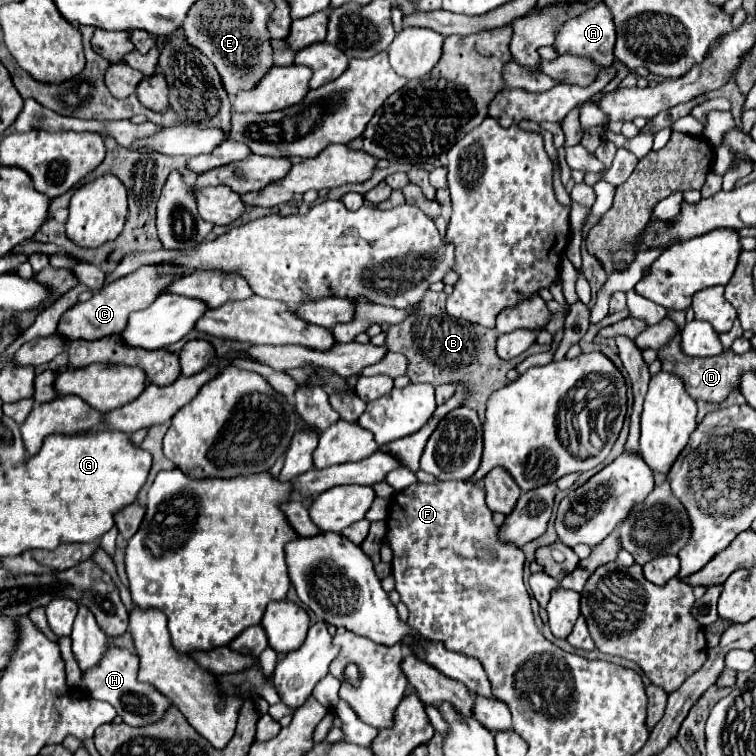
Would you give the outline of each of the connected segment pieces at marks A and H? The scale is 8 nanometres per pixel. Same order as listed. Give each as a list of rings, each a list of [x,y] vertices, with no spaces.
[[[600,1],[596,7],[586,9],[580,17],[568,19],[560,33],[556,35],[556,51],[558,53],[570,53],[570,55],[584,55],[594,59],[600,67],[610,67],[614,63],[614,43],[616,43],[616,27],[612,21],[610,9]]]
[[[110,647],[104,655],[104,659],[100,661],[100,665],[96,665],[94,669],[88,669],[82,675],[82,689],[86,691],[86,695],[100,699],[100,701],[108,701],[116,713],[122,717],[122,721],[126,725],[134,725],[134,727],[144,727],[144,725],[152,725],[156,721],[164,719],[164,713],[170,707],[168,697],[164,697],[156,687],[148,685],[148,683],[140,683],[136,679],[138,675],[138,657],[132,655],[126,649],[118,649],[118,647]]]

